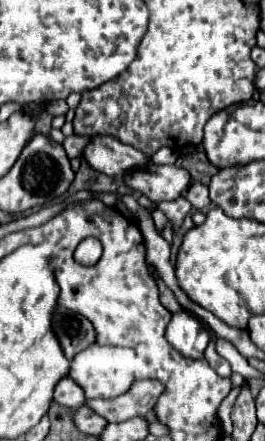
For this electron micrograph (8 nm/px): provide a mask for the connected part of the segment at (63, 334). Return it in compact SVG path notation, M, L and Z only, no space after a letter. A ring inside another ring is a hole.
M60 305L54 309L52 315L52 331L66 359L72 359L76 353L80 353L96 341L96 333L90 321L86 321L86 317L78 317L78 313L62 309Z

